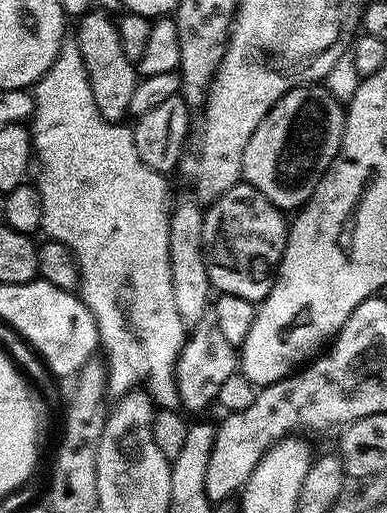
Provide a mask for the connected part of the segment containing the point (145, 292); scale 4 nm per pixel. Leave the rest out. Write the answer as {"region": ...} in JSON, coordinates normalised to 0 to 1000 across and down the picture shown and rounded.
{"region":[[[163,80],[150,115],[124,133],[124,140],[85,170],[88,226],[83,232],[83,292],[93,302],[93,316],[109,322],[109,349],[93,355],[96,366],[109,378],[109,448],[121,466],[152,472],[173,480],[196,499],[202,524],[212,528],[207,552],[207,579],[214,593],[238,608],[238,616],[253,634],[253,655],[261,680],[274,680],[269,704],[274,708],[274,758],[287,770],[313,772],[359,758],[364,745],[377,745],[375,758],[390,776],[421,799],[460,799],[460,758],[450,747],[450,712],[468,686],[473,671],[486,657],[486,637],[465,624],[465,608],[455,608],[455,583],[444,579],[444,522],[434,507],[434,444],[439,442],[439,409],[434,396],[442,392],[439,370],[429,365],[432,341],[408,339],[372,312],[362,312],[362,296],[351,296],[351,273],[344,251],[333,244],[282,238],[258,226],[258,211],[248,211],[248,195],[238,195],[238,164],[227,164],[227,140],[217,133],[217,109],[207,109],[207,94],[199,80]]]}

